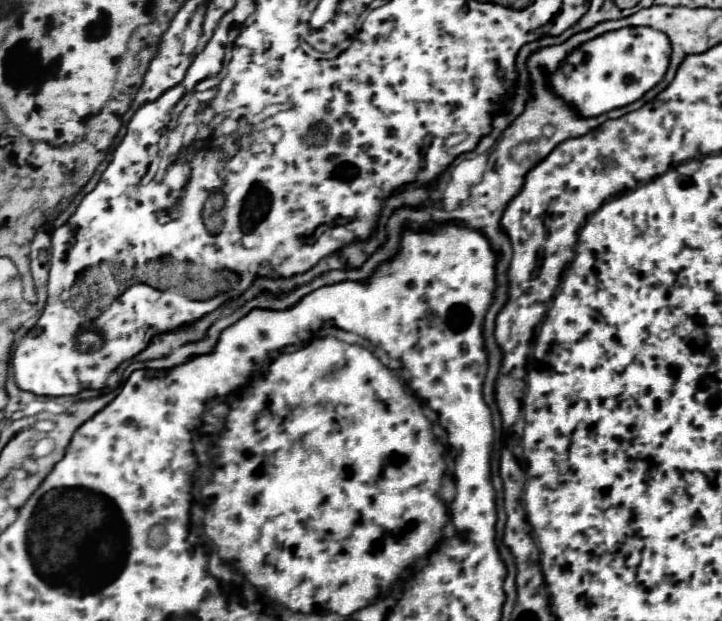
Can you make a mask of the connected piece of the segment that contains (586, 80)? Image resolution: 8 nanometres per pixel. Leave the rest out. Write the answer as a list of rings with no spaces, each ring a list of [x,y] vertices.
[[[625,27],[581,43],[547,75],[547,85],[557,97],[571,105],[579,117],[597,117],[637,101],[655,87],[667,71],[669,55],[671,43],[667,43],[667,35],[661,31],[653,27]]]

